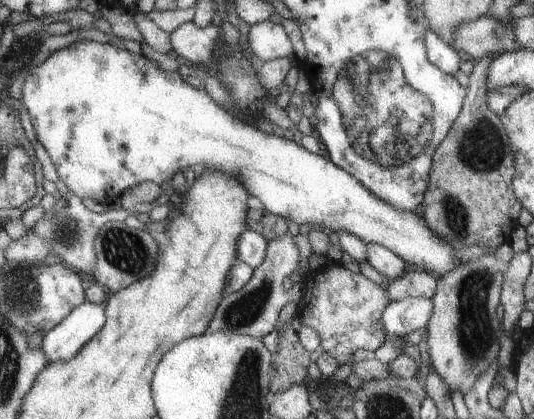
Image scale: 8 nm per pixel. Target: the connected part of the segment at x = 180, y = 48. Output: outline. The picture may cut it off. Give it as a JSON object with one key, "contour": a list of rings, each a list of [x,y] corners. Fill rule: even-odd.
{"contour":[[[192,20],[180,24],[170,32],[173,50],[192,67],[206,68],[213,56],[213,48],[220,39],[219,29],[212,23],[200,27]]]}

